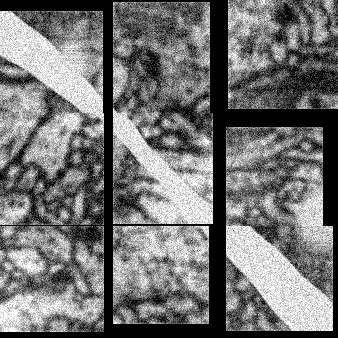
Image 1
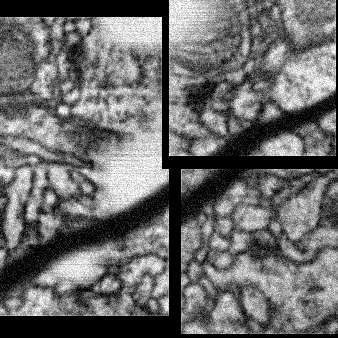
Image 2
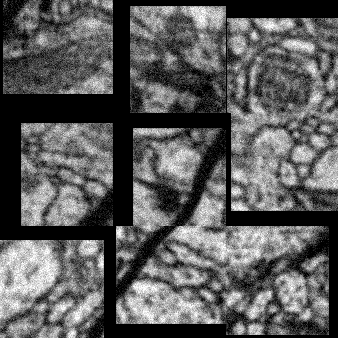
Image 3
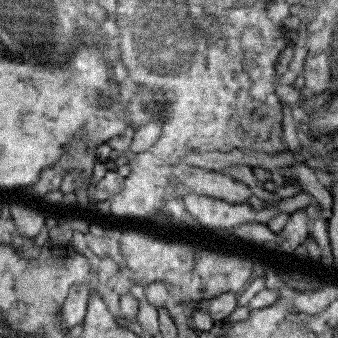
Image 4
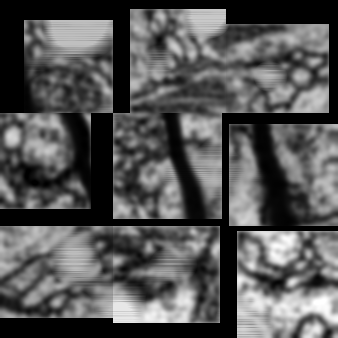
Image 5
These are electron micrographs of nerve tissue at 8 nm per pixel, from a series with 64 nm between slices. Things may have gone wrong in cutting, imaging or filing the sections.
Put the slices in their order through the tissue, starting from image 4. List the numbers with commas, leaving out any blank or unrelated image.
4, 2, 1, 5, 3

